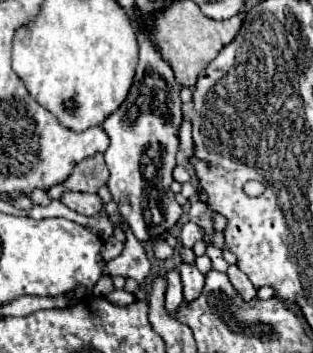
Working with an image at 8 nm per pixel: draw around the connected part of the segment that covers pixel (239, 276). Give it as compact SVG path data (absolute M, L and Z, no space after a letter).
M230 265L230 269L226 271L226 275L230 277L230 283L234 285L234 289L240 293L240 297L244 301L250 301L250 299L256 297L256 293L258 293L256 287L250 283L250 279L236 265Z

